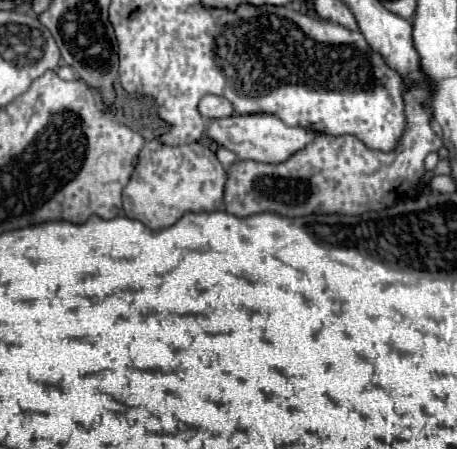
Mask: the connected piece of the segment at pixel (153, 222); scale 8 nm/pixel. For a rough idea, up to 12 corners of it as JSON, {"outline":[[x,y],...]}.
{"outline":[[145,142],[123,212],[151,230],[223,208],[203,142]]}

